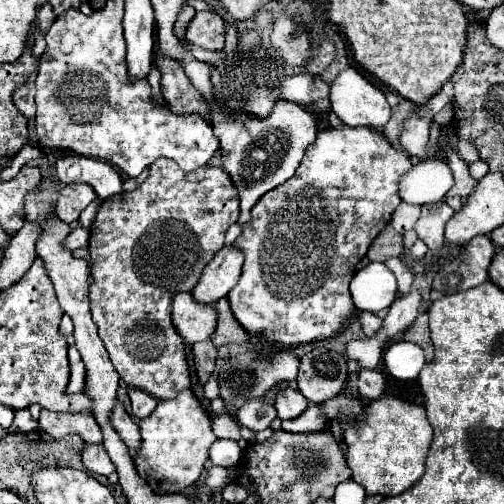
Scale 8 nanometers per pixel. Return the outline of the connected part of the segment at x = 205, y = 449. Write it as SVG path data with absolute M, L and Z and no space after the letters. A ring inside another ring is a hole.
M191 388L177 394L177 398L159 400L153 414L139 422L139 428L143 444L137 452L135 466L139 476L147 480L153 490L159 490L159 494L177 494L199 480L203 464L209 458L209 446L217 436L213 434L209 412Z

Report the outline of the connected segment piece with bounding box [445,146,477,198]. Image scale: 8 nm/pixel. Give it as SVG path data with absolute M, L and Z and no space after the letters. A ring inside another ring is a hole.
M451 146L445 148L445 156L447 156L445 160L447 160L447 164L449 164L451 172L453 172L453 180L455 180L455 184L451 186L451 190L447 192L447 196L463 196L463 198L469 196L477 180L471 178L469 170L467 170L467 162L463 162L459 158L457 150L453 150Z

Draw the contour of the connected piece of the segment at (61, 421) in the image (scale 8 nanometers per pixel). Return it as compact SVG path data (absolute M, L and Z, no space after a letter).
M41 410L39 428L53 438L77 434L85 444L101 444L101 430L89 412L49 412Z

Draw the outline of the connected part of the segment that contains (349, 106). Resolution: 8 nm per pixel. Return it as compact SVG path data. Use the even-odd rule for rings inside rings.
M345 68L329 90L331 110L347 126L383 128L391 118L385 94L365 80L355 68Z

